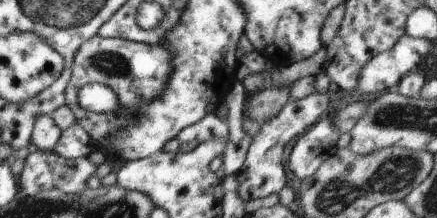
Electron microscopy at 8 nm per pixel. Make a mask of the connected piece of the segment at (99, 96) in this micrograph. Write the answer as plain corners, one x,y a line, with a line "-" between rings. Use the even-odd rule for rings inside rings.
85,83
77,91
77,105
85,111
111,113
117,109
115,93
103,83

